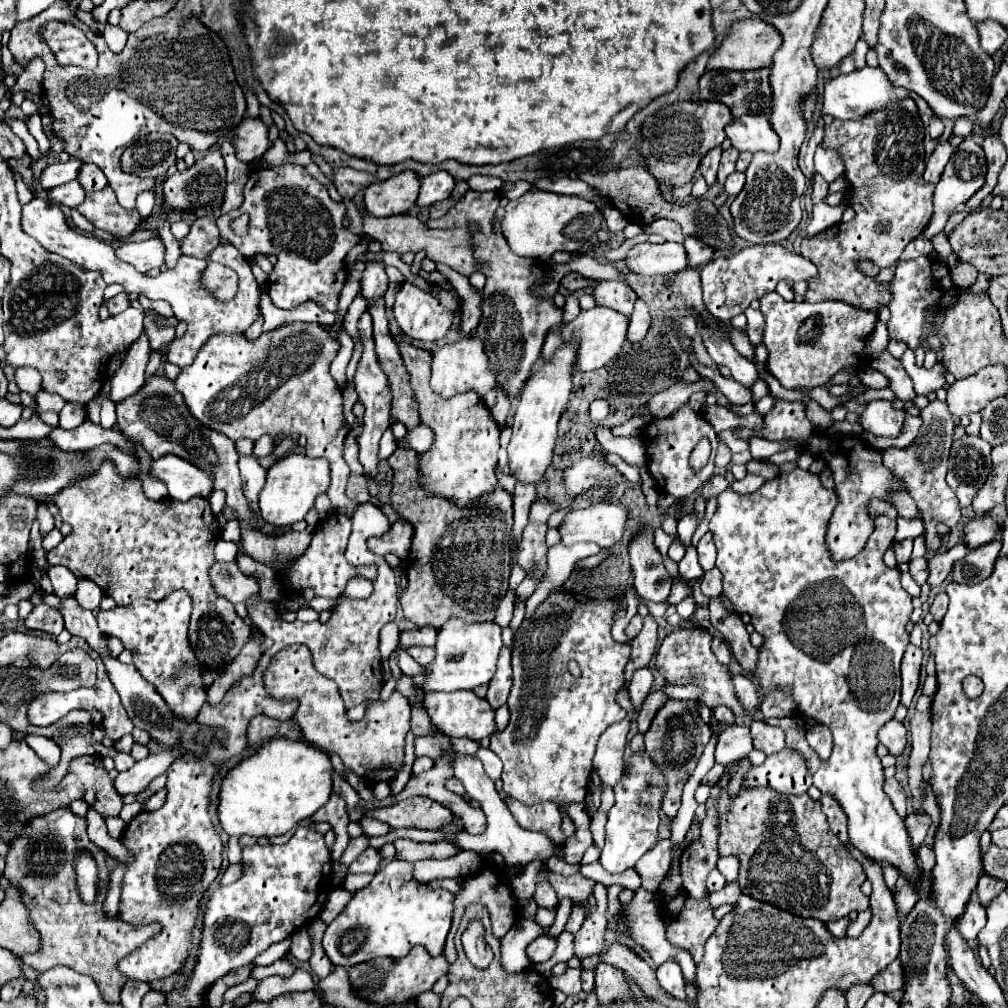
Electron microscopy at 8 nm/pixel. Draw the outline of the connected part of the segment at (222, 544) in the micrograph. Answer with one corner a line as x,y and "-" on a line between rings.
222,540
216,544
216,550
214,550
214,556
218,562
232,562
236,560
236,552
238,552
238,546
234,542
228,542
228,540

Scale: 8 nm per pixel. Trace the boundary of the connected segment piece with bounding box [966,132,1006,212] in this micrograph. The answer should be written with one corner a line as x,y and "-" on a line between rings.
990,134
984,138
982,142
982,148
984,148
984,154
986,154
986,160
988,160
988,174
986,174
986,184
966,202
966,212
978,208
982,204
982,200
986,196
992,194
994,186
996,186
996,180
998,180
998,174
1006,162
1006,148
1000,140
1000,134

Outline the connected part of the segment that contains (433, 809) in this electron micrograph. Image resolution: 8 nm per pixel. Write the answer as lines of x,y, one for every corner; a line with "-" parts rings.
412,796
390,808
364,810
362,816
386,822
392,828
420,828
420,830
440,830
454,818
454,814
440,802
428,796

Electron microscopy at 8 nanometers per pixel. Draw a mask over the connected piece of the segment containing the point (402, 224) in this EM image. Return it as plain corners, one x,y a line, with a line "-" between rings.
364,212
362,222
364,222
364,232
370,234
372,238
376,238
382,244
382,250
390,250
390,252
398,252
398,254
426,250
428,258
432,258
434,262
448,264
450,268
454,268
456,272
460,272
464,276
470,276
476,270
468,230
430,230
424,222
420,222
416,216
410,216
410,214
374,218
372,214

